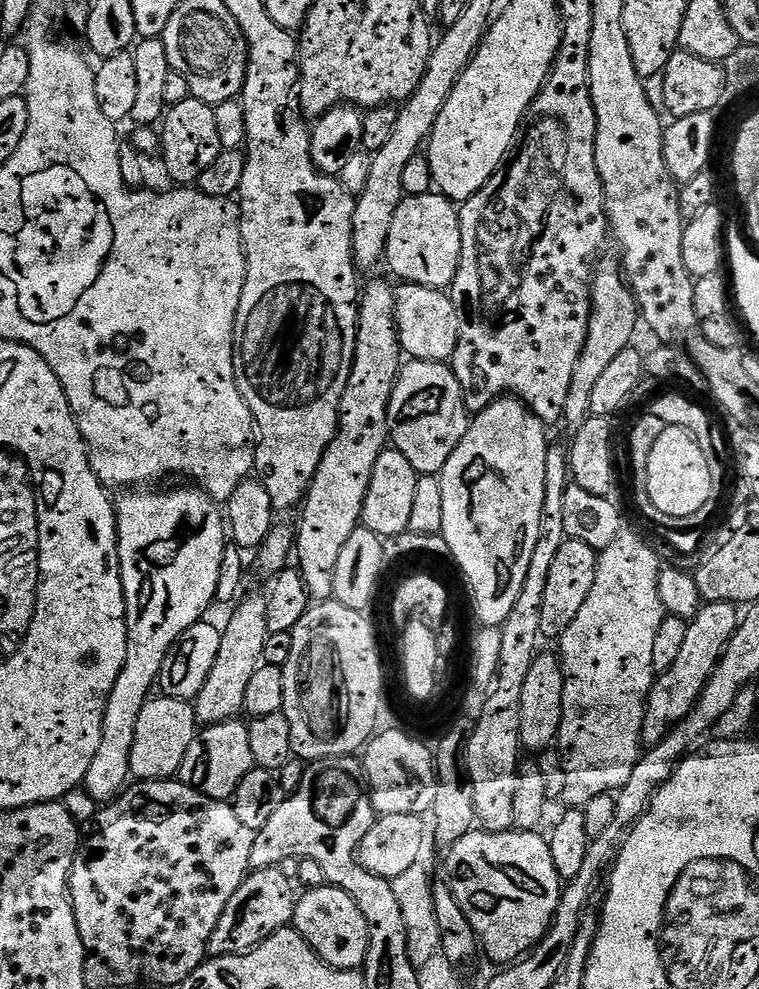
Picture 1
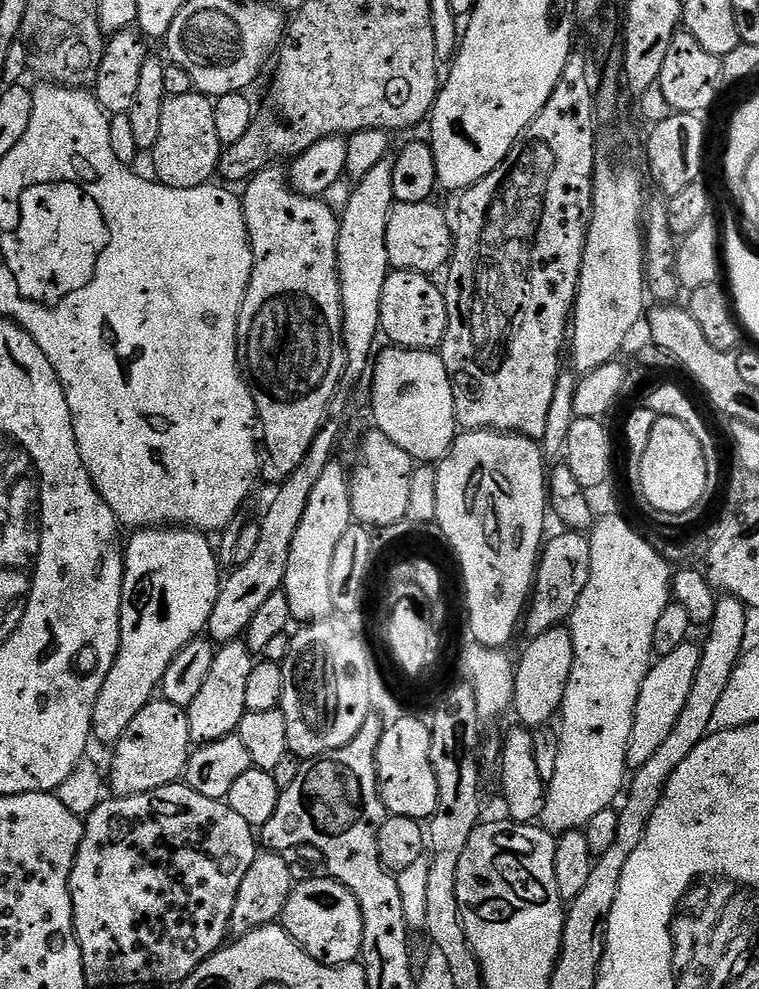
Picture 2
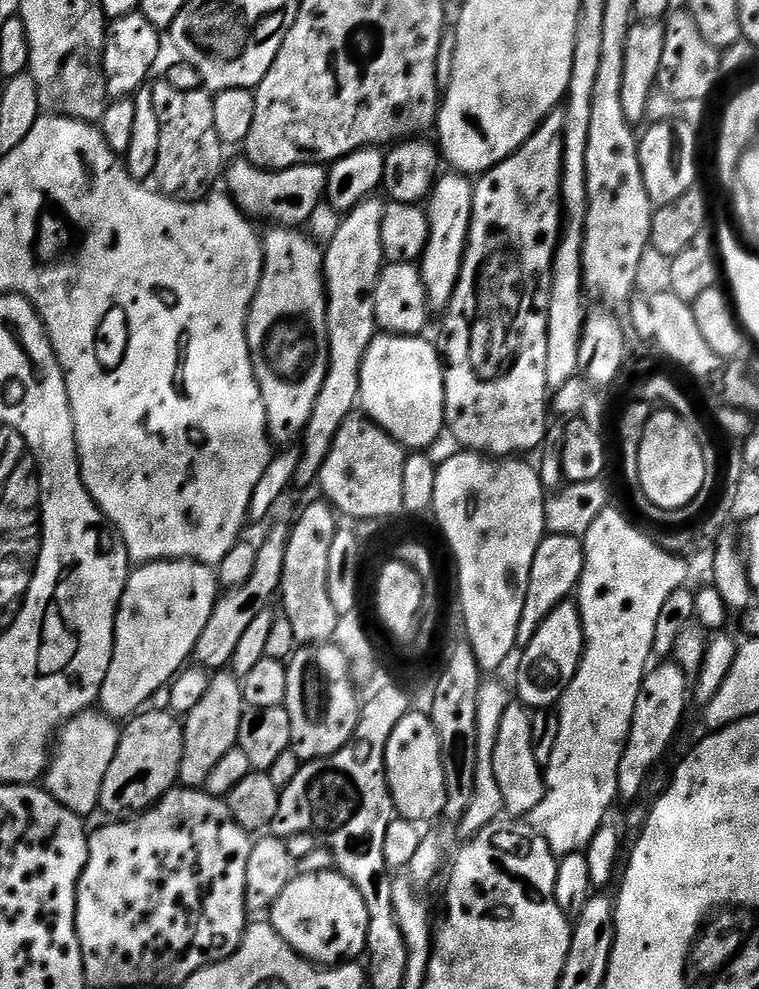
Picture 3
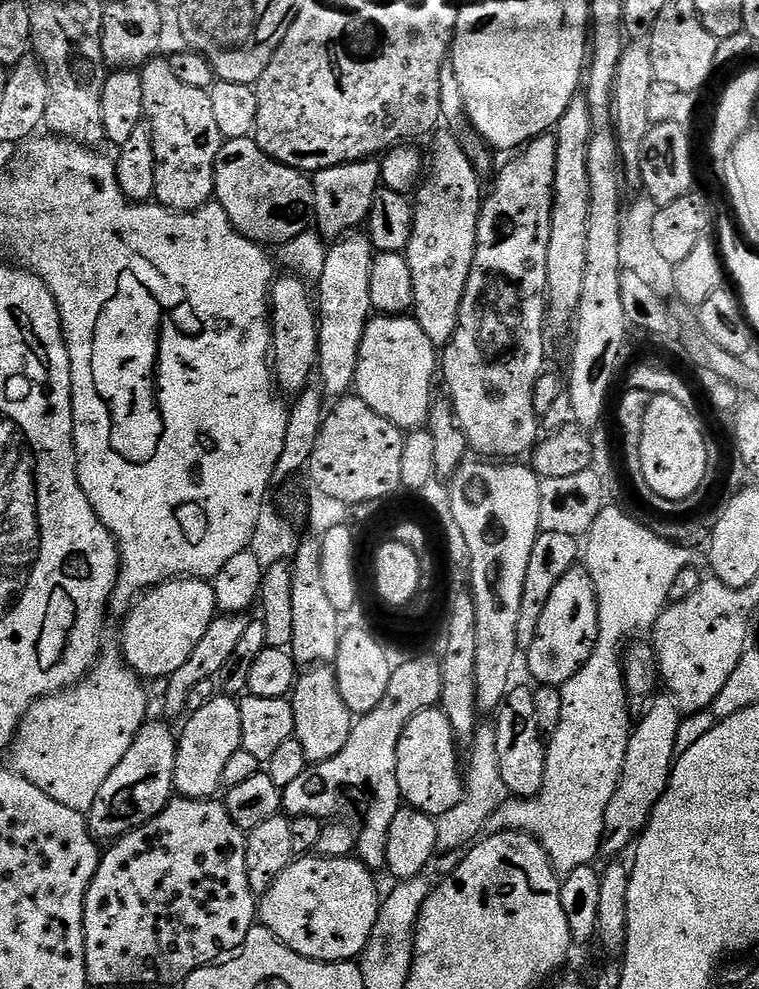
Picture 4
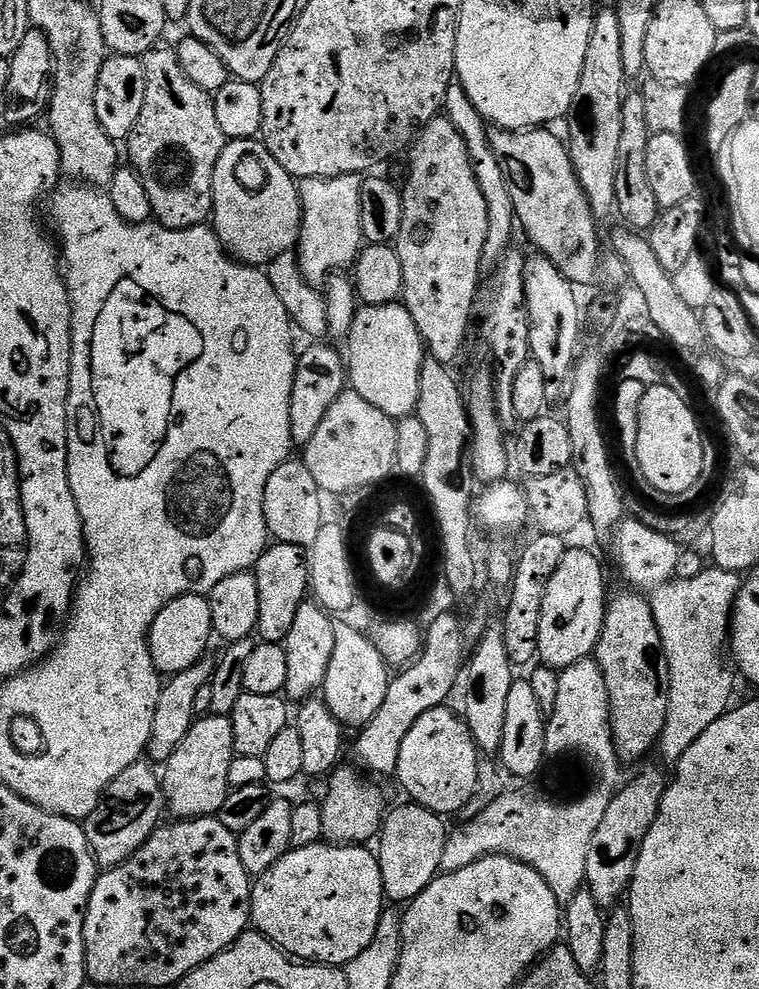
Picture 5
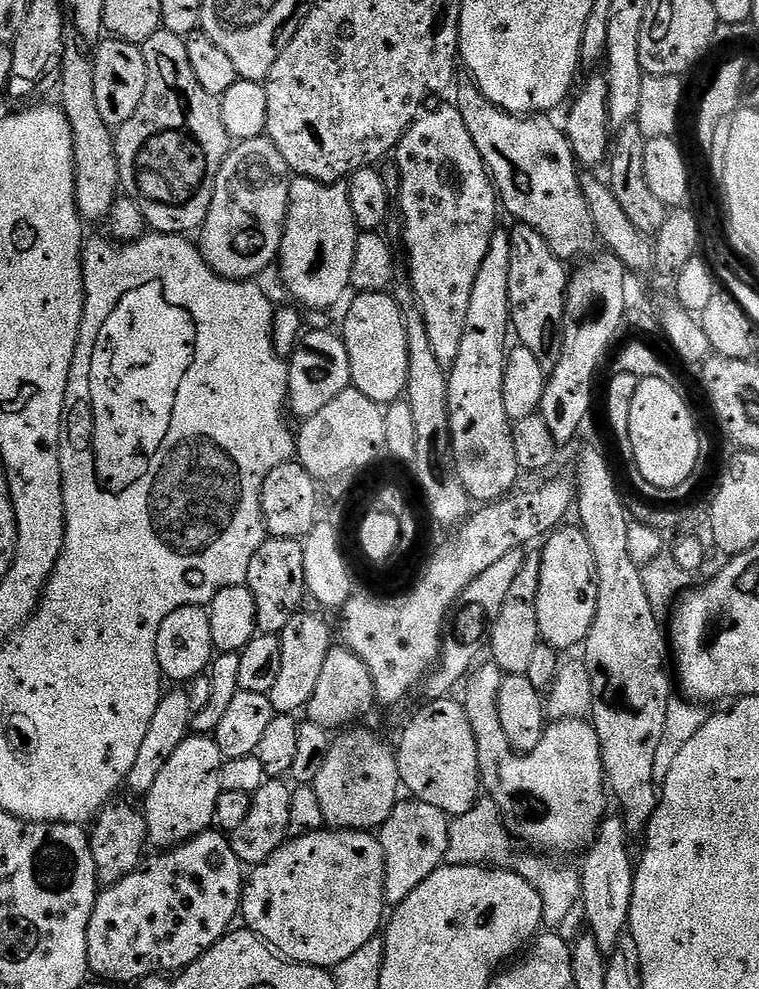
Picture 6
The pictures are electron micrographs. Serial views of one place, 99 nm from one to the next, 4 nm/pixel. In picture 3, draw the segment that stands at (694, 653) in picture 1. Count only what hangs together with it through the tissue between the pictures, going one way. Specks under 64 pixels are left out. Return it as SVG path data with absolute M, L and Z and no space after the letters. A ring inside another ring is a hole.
M660 662L655 668L656 665L645 675L638 690L630 734L624 747L622 762L618 766L618 796L621 801L635 801L639 797L636 795L645 791L650 777L657 771L656 763L667 754L668 747L684 720L684 707L688 700L690 704L690 680L684 669L675 662Z

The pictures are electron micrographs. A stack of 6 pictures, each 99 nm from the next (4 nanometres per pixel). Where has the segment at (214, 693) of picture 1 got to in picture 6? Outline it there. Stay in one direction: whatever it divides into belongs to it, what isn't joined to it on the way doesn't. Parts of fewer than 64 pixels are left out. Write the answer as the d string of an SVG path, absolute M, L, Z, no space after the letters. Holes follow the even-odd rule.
M190 734L170 754L170 762L162 766L154 786L143 797L142 811L148 827L148 844L156 850L176 848L198 834L209 831L216 819L221 794L220 779L224 755L215 739L208 734Z

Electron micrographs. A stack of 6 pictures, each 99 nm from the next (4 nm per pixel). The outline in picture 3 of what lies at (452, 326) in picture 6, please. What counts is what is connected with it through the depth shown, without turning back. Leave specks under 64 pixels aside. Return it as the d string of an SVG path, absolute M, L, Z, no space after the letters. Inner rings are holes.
M448 170L444 177L441 175L433 183L431 193L426 200L428 241L426 250L418 261L418 267L428 291L428 307L433 313L440 314L447 309L450 298L458 286L460 267L468 245L473 187L473 181L467 175Z

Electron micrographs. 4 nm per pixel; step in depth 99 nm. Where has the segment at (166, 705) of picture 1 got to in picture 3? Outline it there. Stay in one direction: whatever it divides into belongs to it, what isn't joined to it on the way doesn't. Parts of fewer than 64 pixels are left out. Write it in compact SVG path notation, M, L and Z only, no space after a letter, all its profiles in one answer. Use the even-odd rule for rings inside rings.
M141 711L133 715L123 725L118 742L118 750L114 754L114 762L110 762L110 770L106 770L106 778L102 778L102 794L99 811L105 812L108 818L127 818L151 808L153 804L177 787L184 753L184 726L171 711Z

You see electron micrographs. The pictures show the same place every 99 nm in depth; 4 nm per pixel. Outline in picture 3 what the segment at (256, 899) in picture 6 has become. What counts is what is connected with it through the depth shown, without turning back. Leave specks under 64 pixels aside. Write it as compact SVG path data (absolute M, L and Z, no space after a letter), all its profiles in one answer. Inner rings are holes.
M339 870L293 876L271 906L270 923L299 956L317 966L355 961L365 955L368 946L366 902Z

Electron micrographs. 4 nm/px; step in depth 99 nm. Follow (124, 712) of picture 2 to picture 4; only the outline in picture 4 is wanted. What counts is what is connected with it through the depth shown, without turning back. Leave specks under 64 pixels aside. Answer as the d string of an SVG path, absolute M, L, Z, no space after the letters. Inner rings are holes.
M181 578L149 588L123 617L124 637L120 644L124 647L125 664L145 681L163 681L194 654L194 646L198 646L202 634L206 634L217 615L216 595L207 580Z

